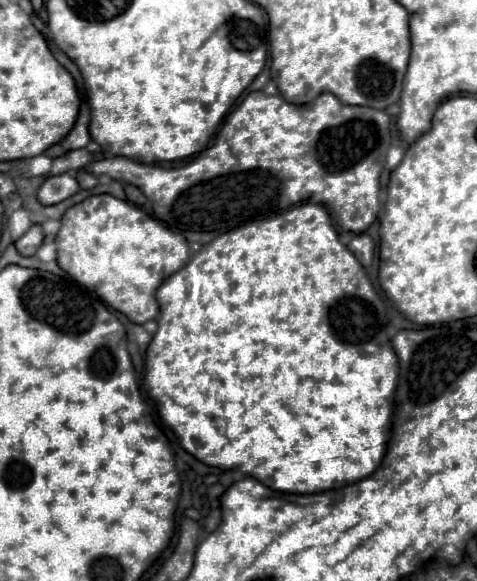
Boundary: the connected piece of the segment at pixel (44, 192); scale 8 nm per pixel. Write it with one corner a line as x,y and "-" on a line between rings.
66,172
66,174
56,174
56,176
48,176
46,182
40,186
38,190
38,200
46,206
50,204
58,204
66,198
70,198
72,194
76,194
80,190
74,174

